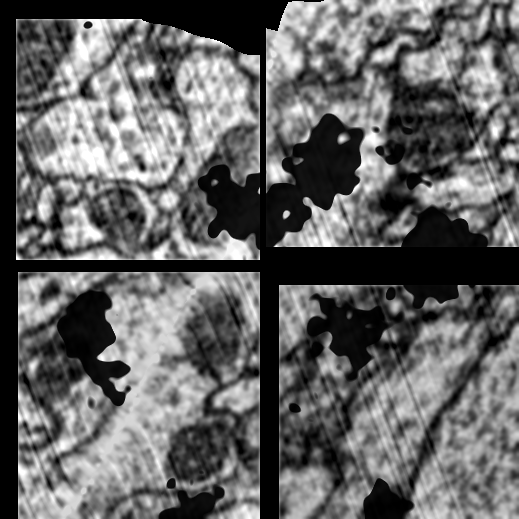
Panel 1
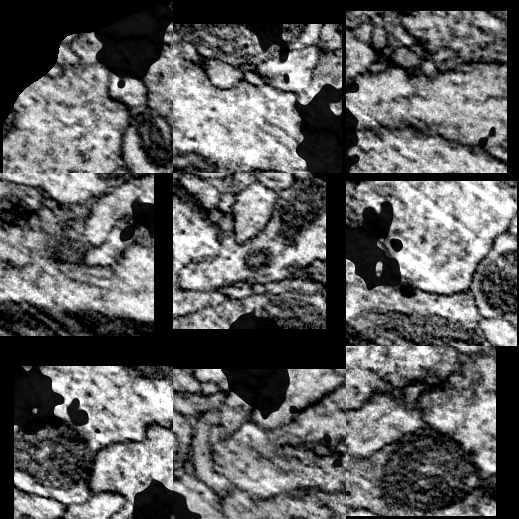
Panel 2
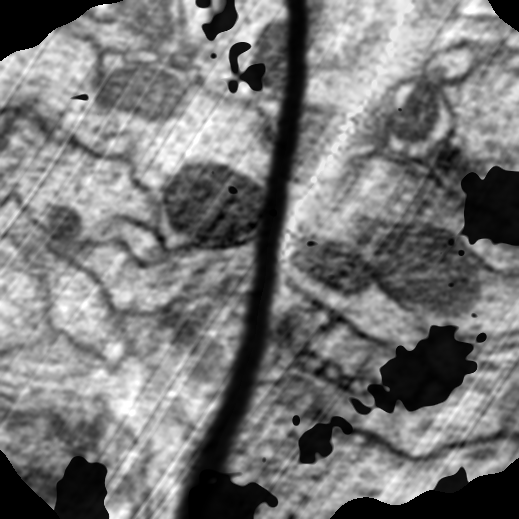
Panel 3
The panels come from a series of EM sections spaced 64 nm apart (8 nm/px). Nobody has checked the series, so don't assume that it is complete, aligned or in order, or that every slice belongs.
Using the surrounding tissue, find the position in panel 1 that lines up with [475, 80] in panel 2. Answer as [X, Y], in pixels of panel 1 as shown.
[375, 398]

